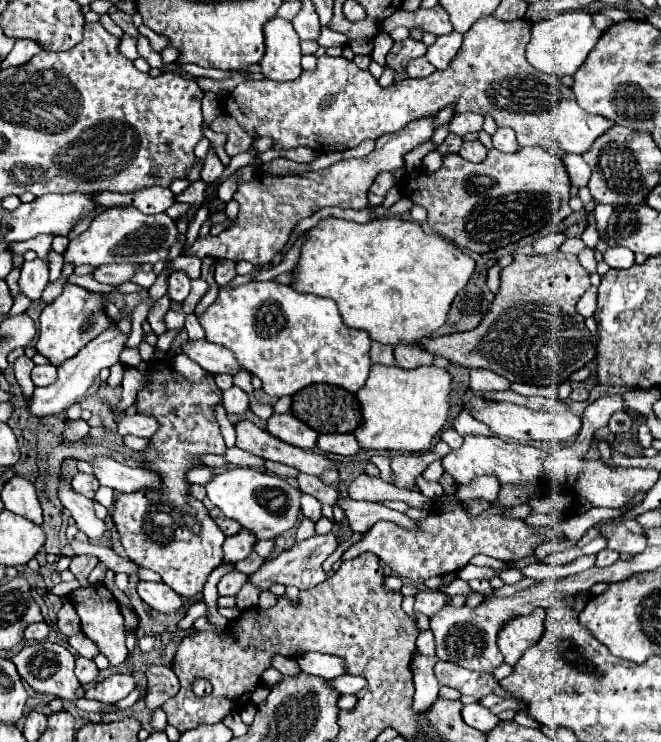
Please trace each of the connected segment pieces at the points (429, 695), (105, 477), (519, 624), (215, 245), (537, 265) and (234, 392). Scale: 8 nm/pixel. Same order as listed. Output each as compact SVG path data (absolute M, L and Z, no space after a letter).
M418 655L418 659L416 659L416 673L414 673L416 695L414 695L414 703L412 703L414 713L426 713L432 707L432 703L436 703L436 699L438 699L440 683L432 671L436 661L438 661L438 657L428 659L424 655Z
M98 455L92 467L94 467L94 475L98 477L98 481L114 489L116 493L136 493L136 491L164 487L158 473L142 469L142 467L122 465L108 455Z
M538 607L536 611L532 611L532 615L518 615L516 619L510 619L508 623L504 623L498 635L498 647L506 663L516 665L522 653L542 637L544 615L546 615L546 609Z
M432 115L432 119L416 119L416 123L408 123L404 131L378 137L374 151L362 159L344 159L334 163L328 169L320 169L304 175L266 177L258 173L252 181L238 185L238 191L234 193L234 199L240 203L238 225L226 229L216 237L210 237L210 235L198 237L196 243L188 249L188 253L196 257L212 255L214 259L226 257L232 261L246 259L254 265L270 263L272 257L282 251L292 227L304 217L310 217L312 213L324 207L334 207L334 205L350 207L350 209L368 207L366 193L372 185L372 179L376 179L376 175L382 171L404 169L406 167L404 155L432 139L434 121L436 121L436 115Z
M556 251L554 255L514 255L512 265L500 271L500 291L482 319L480 327L464 333L444 335L436 339L422 339L420 347L430 351L434 357L444 357L450 363L466 369L490 369L508 381L552 385L566 381L574 371L584 367L596 357L594 337L584 325L584 317L576 313L576 301L590 289L590 273L578 263L576 255Z
M232 385L230 389L226 389L224 395L222 395L222 399L224 399L226 413L234 413L234 415L244 413L244 411L248 409L248 405L250 405L250 397L248 397L248 393L242 391L242 389L236 387L236 385Z

